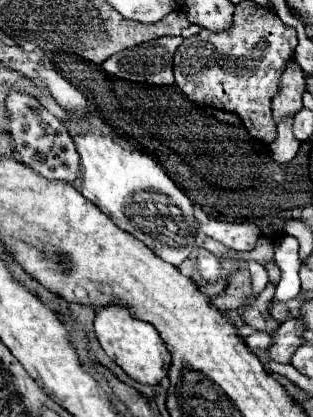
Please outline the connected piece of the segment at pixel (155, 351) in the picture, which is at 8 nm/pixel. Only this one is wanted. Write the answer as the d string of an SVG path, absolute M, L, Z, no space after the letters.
M105 306L101 312L97 312L95 318L95 334L99 338L99 344L103 346L105 354L119 364L129 378L141 384L159 384L163 378L167 378L171 356L159 336L159 332L143 322L133 318L123 306Z

